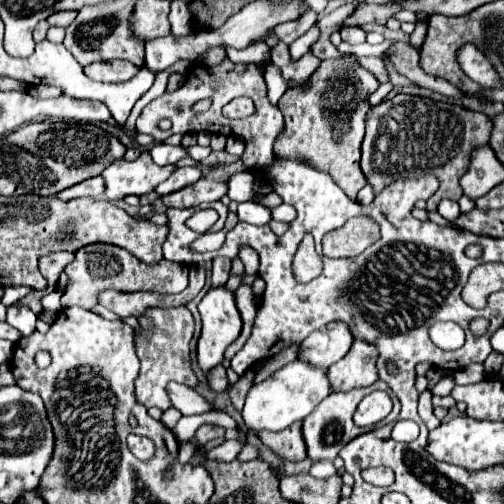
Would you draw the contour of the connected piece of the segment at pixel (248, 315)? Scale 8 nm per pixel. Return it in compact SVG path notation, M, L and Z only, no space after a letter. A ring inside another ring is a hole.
M240 286L236 292L234 292L234 302L236 302L236 308L242 316L242 334L236 338L236 342L232 342L226 350L226 358L232 358L232 354L236 354L244 342L250 338L250 332L252 332L252 324L254 324L254 316L256 316L256 304L254 304L254 294L250 290L250 286Z

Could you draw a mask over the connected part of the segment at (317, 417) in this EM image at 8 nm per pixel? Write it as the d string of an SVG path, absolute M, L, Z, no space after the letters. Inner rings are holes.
M374 382L368 388L360 388L360 390L350 390L350 392L334 392L328 398L324 398L324 402L320 402L320 406L316 406L316 410L304 418L302 422L302 434L304 434L304 442L306 442L306 450L308 450L308 458L312 462L320 462L320 460L334 460L338 456L338 452L356 436L366 433L370 428L360 428L352 422L352 414L356 410L356 406L360 404L360 400L376 390L388 390L388 386L384 382Z

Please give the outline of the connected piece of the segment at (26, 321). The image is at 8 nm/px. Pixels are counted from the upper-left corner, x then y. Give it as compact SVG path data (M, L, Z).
M8 306L6 322L16 328L22 336L30 336L36 330L36 314L26 306Z

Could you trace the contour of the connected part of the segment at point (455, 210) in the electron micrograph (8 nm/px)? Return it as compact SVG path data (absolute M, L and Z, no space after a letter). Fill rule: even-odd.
M444 199L440 202L437 208L437 212L449 221L454 221L460 214L460 207L458 202Z

